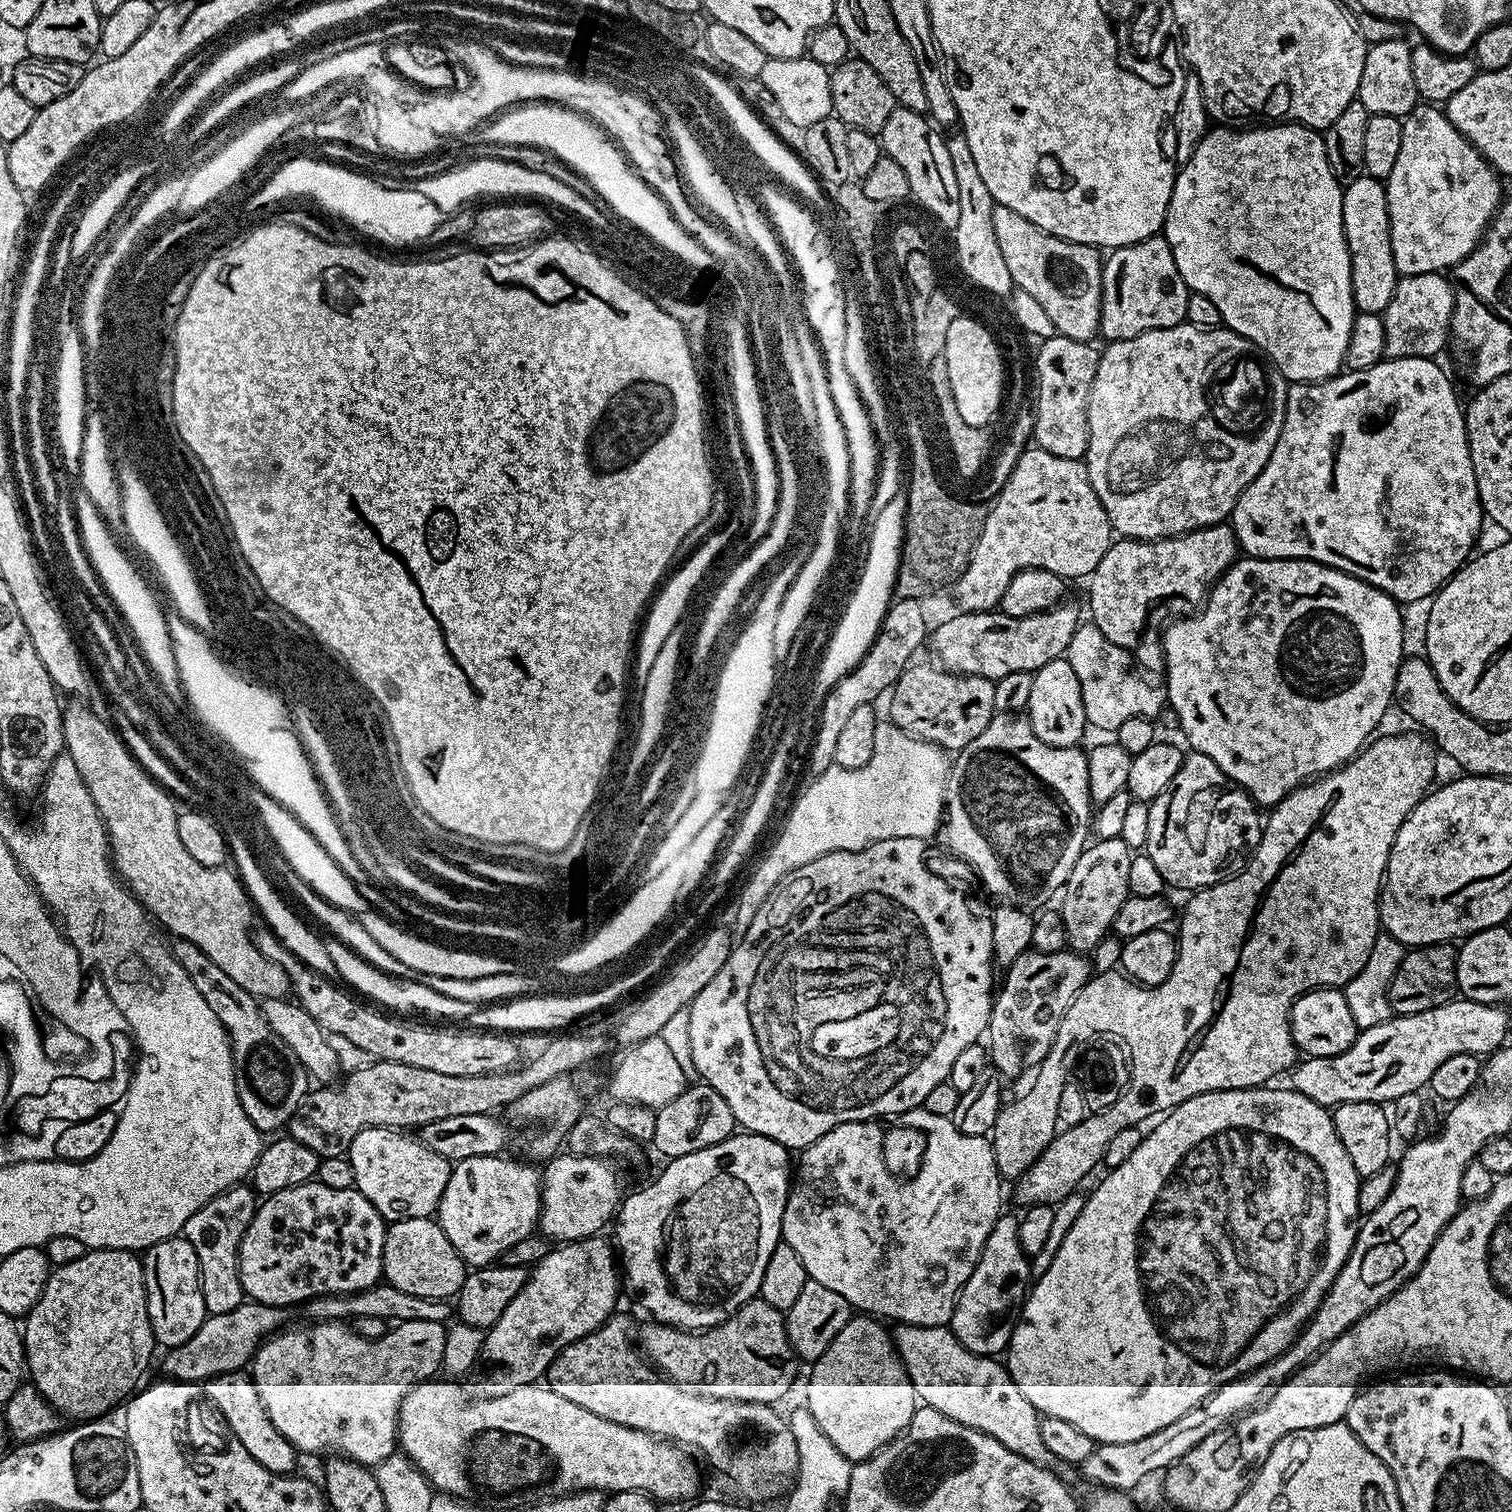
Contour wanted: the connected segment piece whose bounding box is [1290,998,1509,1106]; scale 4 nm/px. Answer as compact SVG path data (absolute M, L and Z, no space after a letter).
M1463 998L1447 1000L1442 1006L1434 1006L1434 1010L1422 1010L1409 1016L1393 1015L1380 1025L1363 1029L1355 1042L1342 1054L1337 1056L1309 1056L1301 1059L1291 1069L1290 1087L1298 1094L1306 1094L1314 1102L1325 1106L1335 1106L1346 1102L1370 1102L1387 1105L1389 1101L1401 1098L1411 1092L1419 1093L1428 1085L1434 1070L1442 1066L1448 1058L1458 1054L1470 1054L1481 1058L1497 1051L1505 1043L1508 1036L1508 1011L1504 1006L1483 1004Z

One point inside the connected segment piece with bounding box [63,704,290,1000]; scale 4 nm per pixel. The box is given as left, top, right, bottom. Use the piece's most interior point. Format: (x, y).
(209, 906)

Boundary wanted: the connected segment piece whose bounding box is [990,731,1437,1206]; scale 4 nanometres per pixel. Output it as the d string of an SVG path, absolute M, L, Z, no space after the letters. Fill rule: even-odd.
M1416 731L1416 732L1408 732L1408 733L1406 733L1406 734L1405 734L1405 736L1380 736L1380 735L1377 735L1377 736L1376 736L1376 737L1375 737L1375 739L1373 739L1373 740L1372 740L1372 741L1371 741L1371 743L1369 743L1369 744L1368 744L1368 745L1367 745L1367 746L1365 746L1365 747L1363 747L1363 748L1361 748L1361 750L1360 750L1360 753L1359 753L1359 754L1357 754L1357 755L1356 755L1356 757L1354 757L1354 758L1353 758L1353 760L1349 760L1349 761L1348 761L1348 763L1347 763L1347 764L1341 764L1341 765L1340 765L1340 767L1338 767L1338 768L1336 768L1336 769L1335 769L1335 770L1333 770L1333 772L1325 772L1325 773L1324 773L1324 775L1322 775L1322 776L1317 776L1317 777L1315 777L1315 778L1313 778L1313 779L1311 779L1311 780L1309 780L1309 781L1308 781L1308 783L1306 783L1306 784L1302 784L1302 785L1300 785L1300 787L1299 787L1299 788L1296 788L1296 789L1294 789L1294 790L1293 790L1293 791L1292 791L1292 792L1291 792L1291 793L1290 793L1290 794L1286 794L1286 798L1282 798L1282 799L1281 799L1281 800L1280 800L1280 801L1279 801L1279 803L1277 803L1277 804L1276 804L1276 805L1275 805L1275 806L1274 806L1274 807L1273 807L1273 808L1272 808L1272 809L1271 809L1271 811L1269 811L1269 812L1272 812L1272 813L1270 813L1270 814L1269 814L1269 816L1268 816L1268 813L1267 813L1267 816L1266 816L1266 823L1265 823L1265 824L1264 824L1264 825L1263 825L1263 828L1262 828L1262 831L1261 831L1261 833L1260 833L1260 844L1259 844L1259 845L1258 845L1258 846L1257 846L1257 847L1256 847L1256 851L1255 851L1255 853L1254 853L1254 855L1253 855L1253 856L1252 856L1252 857L1251 857L1251 859L1249 859L1249 860L1248 860L1248 861L1247 861L1247 863L1245 863L1245 865L1244 865L1244 867L1243 867L1243 869L1242 869L1242 870L1241 870L1241 871L1239 871L1239 872L1237 872L1237 873L1235 873L1235 874L1233 874L1233 875L1231 875L1231 876L1229 876L1229 877L1228 877L1228 879L1226 879L1226 880L1223 880L1223 881L1222 881L1222 882L1218 882L1218 883L1217 883L1217 884L1211 884L1211 885L1210 885L1210 887L1208 887L1208 888L1202 888L1202 889L1199 889L1199 890L1196 890L1196 891L1193 891L1193 892L1192 892L1192 893L1191 893L1191 895L1189 895L1189 896L1192 896L1192 897L1190 897L1190 898L1189 898L1189 900L1188 900L1188 905L1186 905L1186 906L1185 906L1185 908L1184 908L1184 913L1182 913L1182 914L1181 914L1181 916L1180 916L1180 913L1179 913L1179 916L1178 916L1178 924L1179 924L1179 920L1180 920L1180 932L1179 932L1179 931L1178 931L1178 943L1177 943L1177 946L1176 946L1176 961L1175 961L1175 962L1174 962L1174 966L1173 966L1173 967L1172 967L1172 969L1171 969L1171 970L1170 970L1170 974L1169 974L1169 975L1168 975L1168 977L1167 977L1167 978L1166 978L1166 982L1162 982L1162 983L1161 983L1161 984L1158 984L1158 985L1155 985L1155 986L1145 986L1145 985L1143 985L1143 984L1138 984L1138 983L1136 983L1136 981L1135 981L1135 980L1133 980L1133 979L1131 979L1131 978L1129 978L1129 977L1128 977L1128 976L1127 976L1127 975L1125 975L1125 973L1124 973L1124 972L1123 972L1123 971L1120 971L1120 970L1113 970L1113 971L1111 971L1111 972L1108 972L1108 973L1102 973L1102 974L1096 974L1096 975L1093 975L1093 976L1092 976L1092 977L1091 977L1091 978L1090 978L1090 979L1089 979L1089 980L1088 980L1088 981L1087 981L1087 982L1086 982L1086 983L1085 983L1085 984L1084 984L1084 985L1083 985L1083 986L1082 986L1082 990L1081 990L1081 991L1080 991L1080 992L1079 992L1079 993L1078 993L1078 995L1077 995L1077 996L1076 996L1076 997L1075 997L1075 998L1074 998L1074 1002L1073 1002L1073 1003L1072 1003L1072 1005L1071 1005L1071 1006L1069 1006L1069 1007L1068 1007L1068 1009L1067 1009L1067 1010L1066 1010L1066 1014L1065 1014L1065 1015L1064 1015L1064 1017L1063 1017L1063 1018L1062 1018L1062 1026L1058 1026L1058 1038L1054 1038L1054 1046L1050 1046L1050 1054L1046 1054L1046 1058L1045 1058L1045 1059L1044 1059L1044 1061L1042 1061L1042 1062L1041 1062L1041 1064L1040 1064L1040 1065L1039 1065L1039 1066L1038 1066L1038 1067L1037 1067L1037 1068L1036 1068L1036 1069L1035 1069L1035 1072L1034 1072L1034 1075L1036 1075L1036 1077L1034 1077L1034 1078L1033 1078L1033 1080L1032 1080L1032 1085L1030 1085L1030 1086L1029 1086L1029 1088L1028 1088L1028 1089L1026 1089L1026 1090L1025 1090L1025 1092L1024 1092L1024 1093L1022 1093L1022 1094L1021 1094L1021 1096L1020 1096L1020 1097L1018 1097L1018 1098L1017 1098L1017 1100L1012 1100L1012 1101L1010 1101L1010 1102L1009 1102L1009 1104L1008 1104L1008 1101L1007 1101L1007 1103L1005 1103L1005 1104L1004 1104L1004 1105L1003 1105L1003 1107L1001 1107L1001 1110L1000 1110L1000 1113L999 1113L999 1114L998 1114L998 1118L997 1118L997 1119L996 1119L996 1121L995 1121L995 1122L994 1122L994 1126L993 1126L993 1127L992 1127L992 1131L991 1131L991 1133L990 1133L990 1139L991 1139L991 1142L992 1142L992 1153L993 1153L993 1154L994 1154L994 1158L995 1158L995 1159L996 1159L996 1169L997 1169L997 1170L999 1170L999 1171L1000 1171L1000 1175L1001 1175L1001 1177L1003 1177L1003 1179L1004 1179L1004 1180L1005 1180L1005 1181L1008 1181L1008 1180L1016 1180L1016 1179L1018 1179L1018 1178L1019 1178L1019 1176L1020 1176L1020 1175L1022 1175L1022 1174L1023 1174L1023 1172L1025 1172L1025 1173L1024 1173L1024 1174L1023 1174L1023 1175L1022 1175L1022 1176L1021 1176L1021 1177L1020 1177L1020 1178L1019 1178L1019 1180L1018 1180L1018 1182L1017 1182L1017 1184L1016 1184L1016 1186L1015 1186L1015 1188L1014 1188L1014 1198L1015 1198L1015 1200L1016 1200L1016 1201L1017 1201L1017 1202L1018 1202L1018 1203L1020 1203L1020 1204L1022 1204L1022 1205L1024 1205L1024 1206L1036 1206L1036 1205L1038 1205L1038 1204L1048 1204L1048 1205L1047 1205L1047 1206L1054 1206L1054 1205L1056 1205L1056 1204L1058 1204L1058 1203L1060 1203L1060 1202L1061 1202L1061 1201L1063 1201L1063 1200L1065 1200L1065 1199L1066 1199L1066 1197L1068 1197L1068 1196L1069 1196L1069 1195L1070 1195L1070 1194L1071 1194L1071 1193L1072 1193L1072 1192L1075 1192L1075 1191L1077 1191L1077 1188L1078 1188L1078 1187L1079 1187L1079 1186L1080 1186L1080 1185L1078 1185L1078 1184L1079 1184L1079 1183L1080 1183L1080 1182L1081 1182L1081 1181L1082 1181L1082 1180L1083 1180L1083 1179L1084 1179L1084 1178L1085 1178L1085 1177L1086 1177L1086 1176L1087 1176L1087 1175L1088 1175L1088 1174L1089 1174L1089 1173L1090 1173L1090 1172L1091 1172L1091 1171L1092 1171L1092 1170L1093 1170L1093 1169L1094 1169L1094 1168L1095 1168L1095 1166L1098 1166L1098 1165L1099 1165L1099 1164L1100 1164L1100 1163L1101 1163L1101 1161L1102 1161L1102 1156L1103 1156L1103 1154L1104 1154L1104 1153L1105 1153L1105 1150L1106 1150L1106 1146L1108 1146L1108 1143L1109 1143L1109 1142L1110 1142L1110 1140L1112 1140L1112 1138L1113 1138L1113 1137L1114 1137L1114 1135L1115 1135L1115 1134L1118 1134L1118 1132L1119 1132L1119 1131L1120 1131L1120 1130L1122 1130L1122 1129L1123 1129L1123 1128L1131 1128L1131 1127L1133 1127L1133 1126L1140 1126L1140 1125L1143 1125L1143 1123L1142 1123L1142 1122L1143 1122L1143 1120L1148 1120L1148 1119L1150 1119L1150 1118L1151 1118L1151 1116L1156 1116L1156 1115L1157 1115L1157 1116L1156 1116L1156 1117L1159 1117L1159 1116L1160 1116L1160 1115L1161 1115L1161 1114L1167 1114L1167 1113L1169 1113L1169 1112L1171 1112L1171 1111L1172 1111L1172 1109L1173 1109L1173 1108L1177 1108L1177 1106L1179 1106L1179 1104L1181 1104L1181 1103L1182 1103L1182 1102L1186 1102L1186 1101L1187 1101L1187 1100L1189 1100L1189 1099L1190 1099L1190 1098L1194 1098L1194 1097L1195 1097L1195 1096L1197 1096L1197 1095L1198 1095L1198 1094L1206 1094L1206 1093L1207 1093L1207 1092L1221 1092L1221 1091L1222 1091L1222 1090L1226 1090L1226 1089L1227 1089L1227 1088L1259 1088L1259 1087L1261 1087L1261 1086L1264 1086L1264 1085L1267 1085L1267 1084L1268 1084L1268 1083L1269 1083L1269 1082L1272 1082L1272 1081L1275 1081L1275 1080L1272 1080L1272 1079L1274 1079L1274 1078L1275 1078L1275 1076L1276 1076L1276 1075L1278 1075L1278 1074L1279 1074L1279 1072L1280 1072L1280 1071L1282 1071L1282 1070L1283 1070L1283 1068L1285 1068L1285 1070L1288 1070L1288 1069L1291 1069L1291 1068L1292 1068L1292 1067L1293 1067L1293 1065L1295 1065L1295 1064L1296 1064L1296 1063L1297 1063L1297 1060L1298 1060L1298 1049L1297 1049L1297 1047L1296 1047L1296 1043L1295 1043L1295 1042L1294 1042L1294 1038L1293 1038L1293 1037L1292 1037L1292 1021L1291 1021L1291 1019L1292 1019L1292 1007L1293 1007L1293 1006L1294 1006L1294 1002L1295 1002L1295 1001L1296 1001L1296 1000L1297 1000L1297 999L1298 999L1298 998L1299 998L1299 996L1301 996L1301 994L1303 994L1303 992L1313 992L1313 991L1314 991L1314 990L1315 990L1315 989L1316 989L1316 988L1340 988L1340 987L1341 987L1341 986L1345 986L1345 985L1346 985L1346 984L1348 984L1348 983L1350 983L1350 982L1351 982L1351 980L1352 980L1352 979L1354 979L1354 978L1355 978L1355 976L1356 976L1356 975L1358 975L1358 974L1359 974L1359 971L1360 971L1360 970L1362 970L1362 968L1363 968L1363 967L1364 967L1364 965L1365 965L1365 964L1367 964L1367 958L1369 958L1369 956L1370 956L1370 950L1372 950L1372 949L1374 949L1374 942L1375 942L1375 938L1376 938L1376 936L1377 936L1377 935L1379 935L1379 934L1380 934L1380 933L1381 933L1381 932L1382 932L1382 929L1381 929L1381 926L1380 926L1380 890L1381 890L1381 887L1382 887L1382 885L1383 885L1383 883L1384 883L1384 874L1385 874L1385 872L1387 872L1387 871L1388 871L1388 859L1389 859L1389 858L1390 858L1390 850L1391 850L1391 849L1392 849L1392 847L1393 847L1393 846L1394 846L1394 838L1395 838L1395 837L1396 837L1396 835L1397 835L1397 834L1398 834L1398 830L1399 830L1399 829L1400 829L1400 827L1401 827L1401 826L1402 826L1402 822L1403 822L1403 821L1404 821L1404 820L1405 820L1405 819L1406 819L1406 817L1408 817L1408 815L1410 815L1410 814L1411 814L1411 812L1412 812L1412 811L1413 811L1413 810L1414 810L1414 806L1415 806L1415 805L1416 805L1416 803L1418 803L1418 802L1419 802L1419 800L1420 800L1420 799L1422 799L1422 797L1423 797L1423 796L1424 796L1424 795L1425 795L1425 794L1426 794L1426 793L1427 793L1427 792L1428 792L1428 791L1429 791L1429 788L1430 788L1430 785L1431 785L1431 784L1432 784L1432 783L1433 783L1433 781L1432 781L1432 782L1431 782L1431 780L1432 780L1432 779L1434 779L1434 778L1435 778L1435 776L1436 776L1436 756L1437 756L1437 753L1436 753L1436 752L1435 752L1435 751L1434 751L1434 745L1433 745L1433 743L1432 743L1432 741L1431 741L1431 739L1428 739L1428 738L1425 738L1425 737L1424 737L1424 736L1423 736L1423 735L1421 735L1421 733L1420 733L1420 732L1419 732L1419 731ZM1095 1036L1104 1036L1104 1037L1100 1037L1100 1038L1119 1038L1119 1039L1120 1039L1120 1040L1121 1040L1121 1041L1122 1041L1122 1044L1123 1044L1123 1047L1124 1047L1124 1048L1125 1048L1125 1049L1126 1049L1126 1056L1127 1056L1127 1059L1128 1059L1128 1060L1129 1060L1129 1061L1130 1061L1130 1071L1129 1071L1129 1073L1128 1073L1128 1087L1127 1087L1127 1088L1125 1088L1125 1089L1124 1089L1124 1093L1123 1093L1123 1094L1122 1094L1122 1095L1121 1095L1121 1096L1120 1096L1120 1097L1119 1097L1119 1098L1118 1098L1118 1102L1114 1102L1114 1106L1110 1106L1110 1107L1109 1107L1109 1108L1107 1108L1107 1109L1106 1109L1106 1110L1104 1110L1104 1111L1102 1111L1102 1112L1100 1112L1100 1113L1097 1113L1097 1114L1090 1114L1090 1115L1087 1115L1087 1116L1085 1116L1085 1117L1086 1117L1086 1118L1084 1118L1084 1119L1082 1119L1082 1120L1081 1120L1081 1121L1080 1121L1080 1122L1078 1122L1078 1123L1076 1123L1076 1124L1075 1124L1075 1125L1074 1125L1074 1126L1072 1126L1072 1127L1070 1127L1070 1128L1069 1128L1069 1129L1068 1129L1068 1130L1066 1130L1066 1131L1064 1131L1064 1132L1063 1132L1063 1133L1062 1133L1062 1134L1060 1134L1060 1135L1058 1135L1058 1136L1057 1136L1057 1137L1056 1137L1056 1138L1055 1138L1055 1139L1054 1139L1054 1140L1053 1140L1053 1141L1052 1141L1052 1142L1051 1142L1051 1140L1052 1140L1052 1135L1054 1135L1054 1134L1055 1134L1055 1132L1056 1132L1056 1119L1058 1119L1058 1118L1059 1118L1059 1116L1060 1116L1060 1099L1062 1099L1062 1098L1063 1098L1063 1096L1064 1096L1064 1087L1066 1087L1066 1086L1067 1086L1067 1084L1068 1084L1068 1080L1069 1080L1069 1084L1070 1084L1070 1077L1071 1077L1071 1076L1072 1076L1072 1075L1073 1075L1073 1072L1074 1072L1074 1069L1075 1069L1075 1068L1076 1068L1076 1067L1077 1067L1077 1064L1078 1064L1078 1061L1079 1061L1079 1059L1080 1059L1080 1057L1081 1057L1081 1055L1082 1055L1082 1053L1083 1053L1083 1052L1084 1052L1084 1051L1085 1051L1085 1049L1087 1049L1087 1048L1088 1048L1088 1047L1089 1047L1089 1045L1091 1045L1091 1044L1092 1044L1092 1043L1093 1043L1093 1041L1095 1041L1095 1040L1092 1040L1092 1039L1094 1039L1094 1038L1095 1038Z

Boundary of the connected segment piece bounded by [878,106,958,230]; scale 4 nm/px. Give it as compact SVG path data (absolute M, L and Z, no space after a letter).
M897 106L890 118L886 118L886 126L882 126L878 139L883 155L894 158L894 162L898 162L906 173L911 199L916 199L942 227L954 230L958 226L958 182L954 179L954 165L950 163L947 139L943 135L940 137L939 131L941 129L925 113Z

